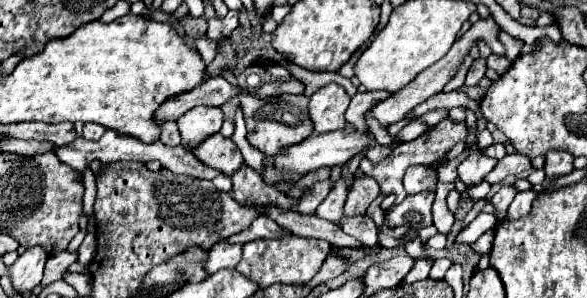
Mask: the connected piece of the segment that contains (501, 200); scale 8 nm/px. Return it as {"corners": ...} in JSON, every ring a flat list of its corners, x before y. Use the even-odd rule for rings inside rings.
{"corners":[[503,184,503,186,491,196,491,204,495,204,495,208,497,208,497,218,503,218,503,214,507,212,509,204,511,204,513,198,515,198,515,194,517,194,517,188,515,188,513,184]]}

